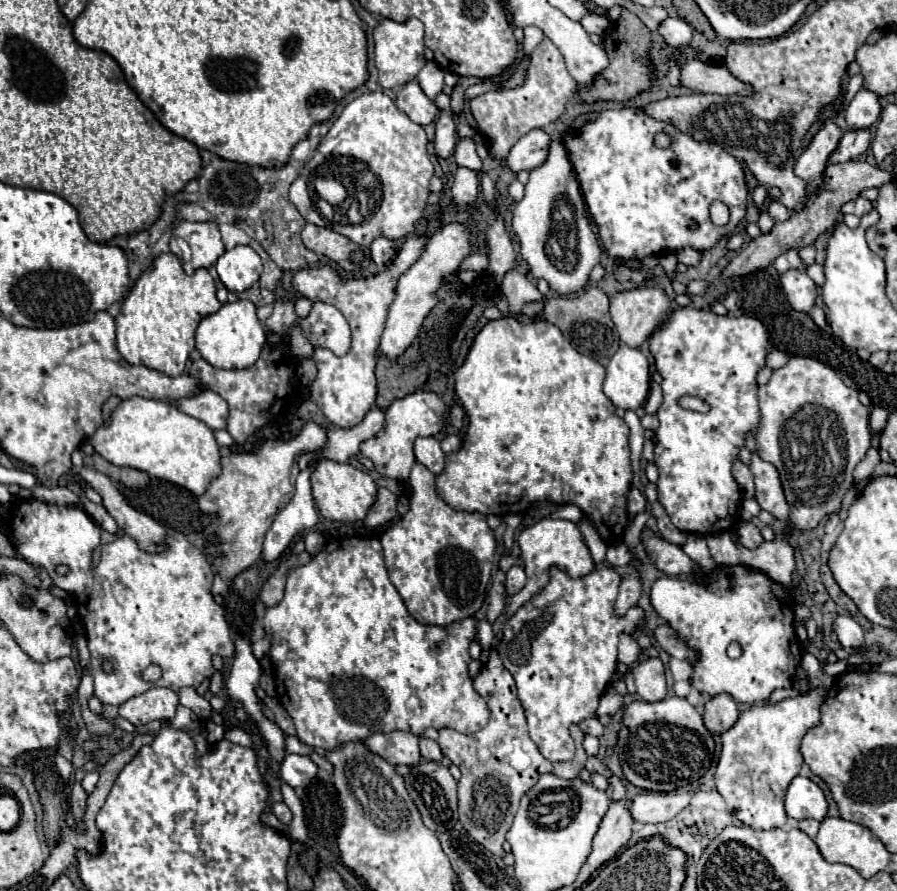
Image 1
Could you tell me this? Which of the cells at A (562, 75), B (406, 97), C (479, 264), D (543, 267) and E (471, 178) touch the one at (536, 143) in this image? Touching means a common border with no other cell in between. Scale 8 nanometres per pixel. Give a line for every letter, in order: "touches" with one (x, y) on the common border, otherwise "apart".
A: touches (519, 138)
B: apart
C: apart
D: touches (545, 158)
E: apart

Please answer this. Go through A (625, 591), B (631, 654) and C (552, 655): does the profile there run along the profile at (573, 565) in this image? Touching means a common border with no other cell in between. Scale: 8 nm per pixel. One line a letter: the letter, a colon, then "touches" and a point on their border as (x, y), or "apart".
A: apart
B: apart
C: touches (549, 582)

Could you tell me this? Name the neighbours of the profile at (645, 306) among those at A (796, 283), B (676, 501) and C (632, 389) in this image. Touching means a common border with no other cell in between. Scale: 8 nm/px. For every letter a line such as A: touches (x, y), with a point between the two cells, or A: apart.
A: apart
B: touches (659, 324)
C: touches (630, 345)

